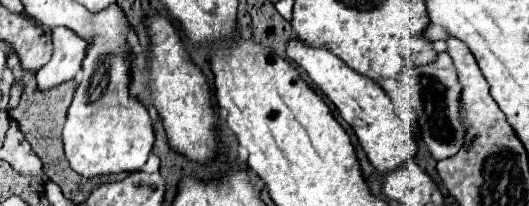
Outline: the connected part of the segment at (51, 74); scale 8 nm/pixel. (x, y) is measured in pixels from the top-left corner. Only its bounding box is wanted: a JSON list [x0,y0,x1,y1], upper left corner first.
[37,28,85,90]

